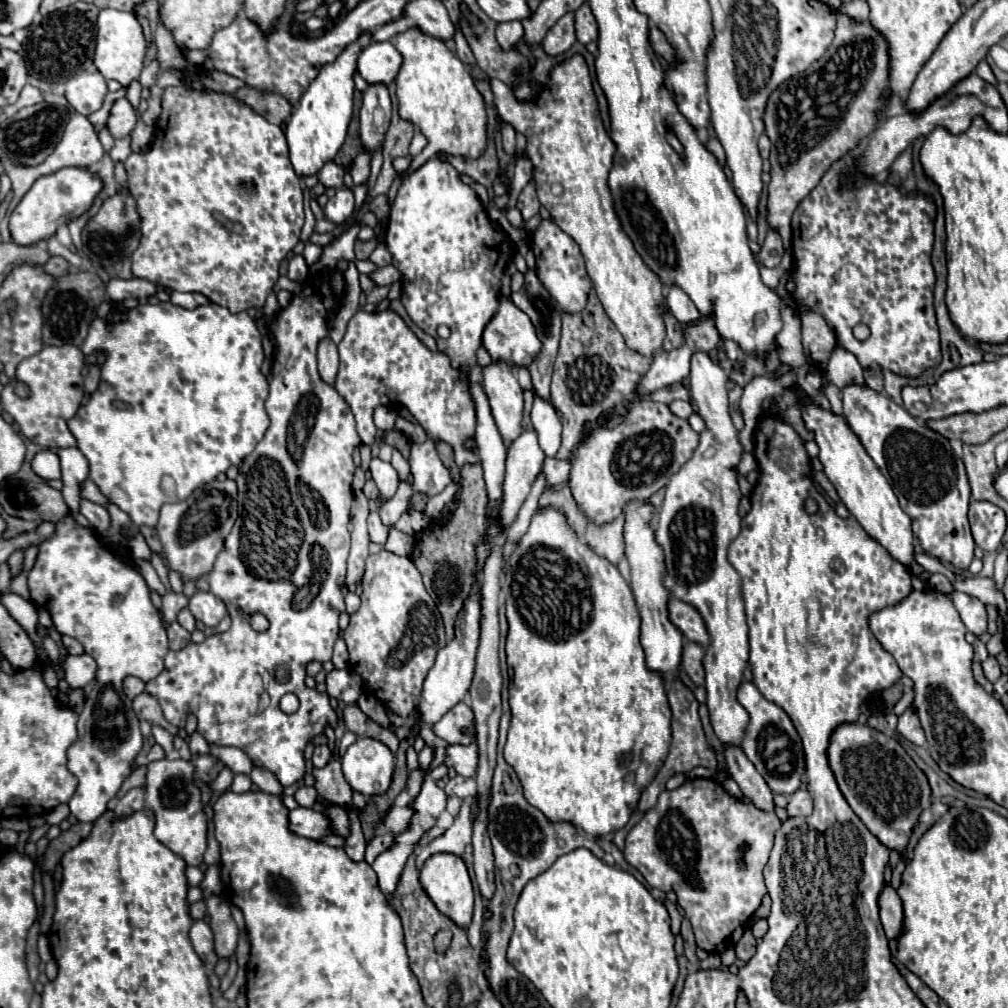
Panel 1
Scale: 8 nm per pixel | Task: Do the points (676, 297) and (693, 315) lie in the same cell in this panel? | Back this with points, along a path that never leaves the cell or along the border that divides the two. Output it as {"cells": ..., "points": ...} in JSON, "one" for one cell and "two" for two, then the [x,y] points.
{"cells":"one","points":[[690,317]]}

